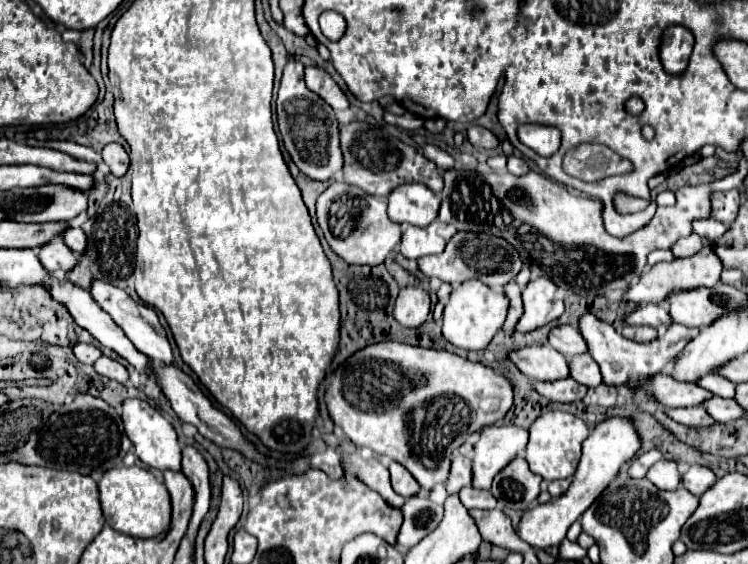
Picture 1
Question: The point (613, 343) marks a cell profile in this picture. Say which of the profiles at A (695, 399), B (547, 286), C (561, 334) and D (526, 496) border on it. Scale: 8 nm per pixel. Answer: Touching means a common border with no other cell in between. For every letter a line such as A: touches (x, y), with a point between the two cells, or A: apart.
A: touches (652, 377)
B: apart
C: touches (582, 336)
D: apart

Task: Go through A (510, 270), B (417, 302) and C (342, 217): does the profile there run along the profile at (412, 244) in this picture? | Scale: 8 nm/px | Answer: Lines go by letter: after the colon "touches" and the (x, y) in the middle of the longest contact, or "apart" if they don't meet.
A: touches (434, 254)
B: apart
C: touches (400, 237)

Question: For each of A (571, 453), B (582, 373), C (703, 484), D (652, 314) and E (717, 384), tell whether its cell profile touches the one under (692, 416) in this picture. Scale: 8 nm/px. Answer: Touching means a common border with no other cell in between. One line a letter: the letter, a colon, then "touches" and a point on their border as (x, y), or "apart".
A: apart
B: apart
C: apart
D: apart
E: apart

